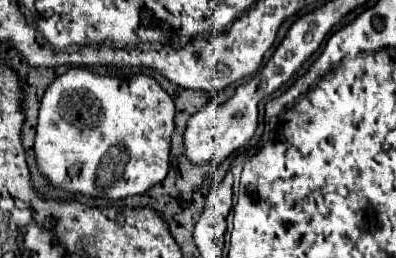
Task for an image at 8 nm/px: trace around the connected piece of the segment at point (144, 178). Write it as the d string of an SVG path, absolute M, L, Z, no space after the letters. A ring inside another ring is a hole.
M69 69L59 75L45 91L39 107L37 135L35 135L35 161L41 175L51 187L103 199L125 199L141 195L153 185L161 183L169 169L169 145L173 133L175 103L147 75L137 75L127 83L127 91L121 91L121 79L101 77L87 69Z

